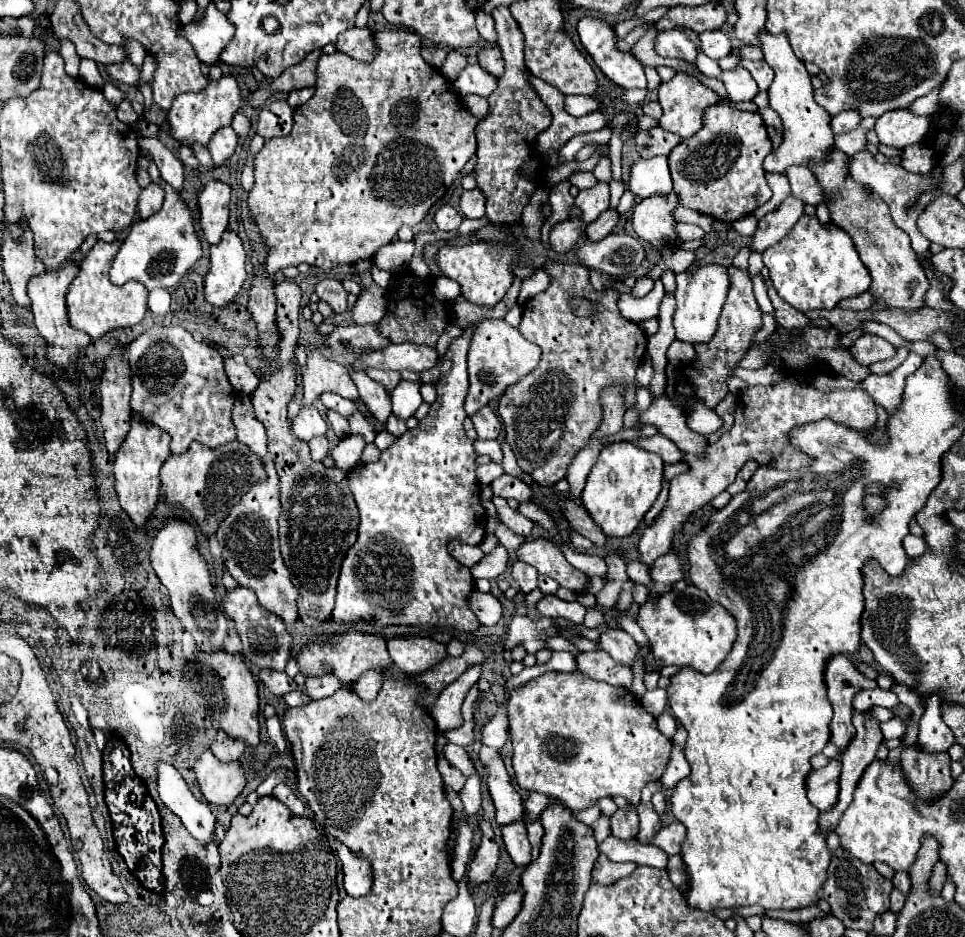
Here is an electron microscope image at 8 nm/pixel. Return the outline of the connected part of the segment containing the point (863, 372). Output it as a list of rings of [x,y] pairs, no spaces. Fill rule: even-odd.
[[[772,286],[768,288],[768,296],[770,296],[770,300],[772,300],[772,304],[776,308],[776,322],[780,324],[780,328],[768,338],[768,342],[752,348],[748,352],[748,356],[744,356],[744,360],[740,362],[742,368],[758,370],[758,368],[764,368],[768,364],[774,364],[774,366],[784,366],[784,368],[790,368],[790,370],[804,370],[806,366],[824,360],[838,376],[844,376],[844,378],[854,380],[854,382],[862,382],[870,374],[870,368],[864,366],[864,364],[856,364],[856,360],[852,360],[850,348],[844,348],[840,344],[842,332],[836,326],[814,328],[810,324],[810,320],[802,312],[796,312],[790,304],[786,304],[786,300],[780,300],[776,288],[772,288]],[[792,328],[800,328],[802,336],[798,336],[798,338],[788,336],[788,330],[792,330]],[[770,342],[774,342],[774,346],[770,346]]]

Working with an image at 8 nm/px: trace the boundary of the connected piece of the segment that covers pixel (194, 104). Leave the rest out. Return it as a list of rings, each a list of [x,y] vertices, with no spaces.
[[[222,76],[218,82],[210,82],[202,92],[186,92],[176,96],[172,108],[168,110],[168,134],[184,146],[202,144],[206,146],[212,134],[224,126],[232,124],[234,114],[242,104],[242,96],[238,90],[238,82],[234,76]]]

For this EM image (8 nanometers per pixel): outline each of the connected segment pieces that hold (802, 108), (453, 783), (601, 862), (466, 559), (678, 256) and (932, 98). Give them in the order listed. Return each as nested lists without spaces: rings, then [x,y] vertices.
[[[764,32],[760,36],[764,60],[774,70],[774,82],[768,88],[770,94],[770,108],[780,116],[784,134],[782,144],[764,160],[764,172],[786,174],[790,166],[806,166],[824,164],[830,150],[834,148],[834,134],[830,128],[830,114],[814,102],[814,88],[806,66],[796,58],[786,34],[770,34]]]
[[[442,755],[438,757],[437,768],[442,778],[444,778],[444,784],[446,784],[446,786],[454,788],[456,792],[460,792],[460,790],[464,788],[466,776],[453,767]]]
[[[600,854],[594,864],[594,870],[592,870],[592,882],[608,886],[608,884],[614,884],[616,880],[632,874],[634,870],[636,870],[636,864],[632,864],[632,862],[616,864],[616,862],[610,862],[604,854]]]
[[[452,540],[448,544],[448,552],[466,568],[472,568],[474,564],[478,564],[482,560],[482,550],[480,546],[468,546],[464,542],[458,542],[458,540]]]
[[[674,250],[672,256],[666,256],[666,258],[660,258],[656,268],[658,272],[664,272],[664,270],[672,270],[674,274],[680,274],[684,270],[688,270],[696,260],[696,252],[694,250]]]
[[[942,86],[934,88],[934,90],[932,90],[932,92],[928,92],[926,96],[918,98],[918,100],[910,106],[910,110],[912,110],[912,112],[916,112],[916,114],[932,116],[932,114],[938,110],[938,102],[940,102],[940,88],[942,88]]]

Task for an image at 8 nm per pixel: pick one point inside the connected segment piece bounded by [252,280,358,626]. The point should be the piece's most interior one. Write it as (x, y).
(319, 522)

